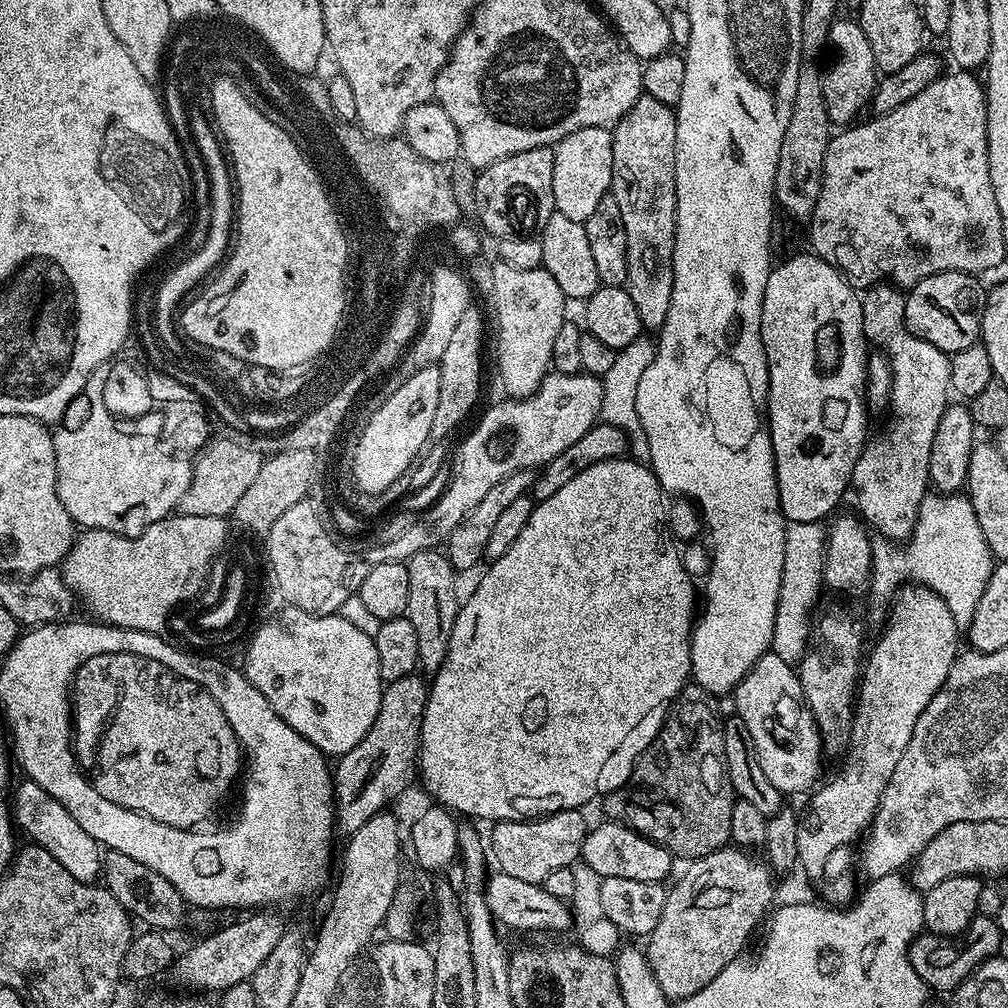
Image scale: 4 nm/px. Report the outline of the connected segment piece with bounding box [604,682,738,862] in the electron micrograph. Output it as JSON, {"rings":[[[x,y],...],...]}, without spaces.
{"rings":[[[689,682],[681,692],[675,693],[668,717],[660,728],[660,733],[652,740],[652,745],[641,754],[621,788],[616,788],[604,800],[604,812],[609,821],[625,824],[646,839],[660,844],[673,857],[685,856],[685,861],[700,859],[706,854],[714,854],[731,841],[731,811],[738,797],[732,790],[728,777],[728,767],[724,761],[724,722],[720,716],[717,697],[702,685]]]}

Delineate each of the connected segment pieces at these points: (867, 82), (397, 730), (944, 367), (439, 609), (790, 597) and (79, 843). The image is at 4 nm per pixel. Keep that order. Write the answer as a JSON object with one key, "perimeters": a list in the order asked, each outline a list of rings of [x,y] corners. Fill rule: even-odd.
{"perimeters":[[[[833,19],[828,31],[828,44],[836,47],[840,53],[832,64],[832,69],[821,75],[822,98],[826,102],[828,121],[834,126],[848,126],[857,119],[863,108],[867,109],[872,102],[872,95],[878,83],[878,69],[874,62],[874,50],[870,50],[870,38],[855,20]]],[[[423,675],[389,680],[383,685],[374,726],[366,738],[334,764],[336,793],[336,828],[351,834],[358,826],[370,822],[374,814],[385,811],[395,796],[400,796],[418,776],[420,731],[428,701],[429,681]]],[[[881,282],[867,289],[860,302],[864,339],[873,349],[879,350],[887,356],[888,364],[892,367],[892,390],[888,395],[888,408],[890,413],[892,412],[892,417],[889,418],[888,425],[877,436],[875,433],[865,443],[858,462],[854,462],[850,485],[851,491],[853,493],[856,491],[856,504],[860,507],[858,512],[865,525],[873,533],[880,532],[876,534],[892,542],[907,542],[912,536],[914,526],[918,522],[920,504],[924,501],[924,497],[929,495],[928,471],[930,470],[930,450],[934,430],[938,430],[938,422],[942,422],[942,414],[948,408],[952,392],[951,355],[938,350],[938,346],[930,346],[930,342],[918,338],[908,329],[904,298],[905,293],[899,287],[888,282]]],[[[434,548],[421,549],[407,561],[409,597],[405,615],[417,631],[419,669],[427,675],[435,675],[441,668],[449,649],[450,634],[459,612],[460,597],[454,586],[455,569],[443,551]]],[[[791,522],[786,527],[786,558],[782,562],[782,586],[778,594],[778,610],[774,620],[771,651],[788,664],[795,665],[809,651],[808,632],[813,631],[812,607],[825,587],[824,557],[826,528],[823,523]]],[[[25,779],[24,784],[15,785],[10,796],[10,811],[15,827],[20,828],[28,835],[27,839],[33,844],[42,846],[53,858],[63,866],[73,878],[78,878],[78,882],[87,884],[97,883],[102,876],[102,845],[82,826],[74,817],[70,810],[58,802],[58,798],[50,798],[42,786],[38,786],[33,780]]]]}

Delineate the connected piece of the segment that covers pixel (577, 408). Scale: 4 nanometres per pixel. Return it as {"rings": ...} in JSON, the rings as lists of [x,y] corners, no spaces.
{"rings":[[[549,371],[533,396],[504,398],[501,404],[488,408],[476,429],[456,452],[451,480],[430,508],[432,532],[443,537],[482,502],[489,490],[510,474],[539,470],[549,464],[566,446],[574,446],[600,420],[603,379],[587,374],[562,374]]]}

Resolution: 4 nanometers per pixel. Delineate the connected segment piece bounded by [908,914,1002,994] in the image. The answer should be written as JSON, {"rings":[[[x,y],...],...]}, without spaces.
{"rings":[[[977,914],[968,923],[967,930],[955,939],[950,936],[935,936],[929,931],[917,936],[908,951],[910,966],[914,966],[918,978],[922,978],[922,982],[928,985],[933,993],[951,994],[980,964],[985,964],[999,953],[996,951],[1000,948],[1000,939],[1002,933],[995,919],[991,915]]]}

